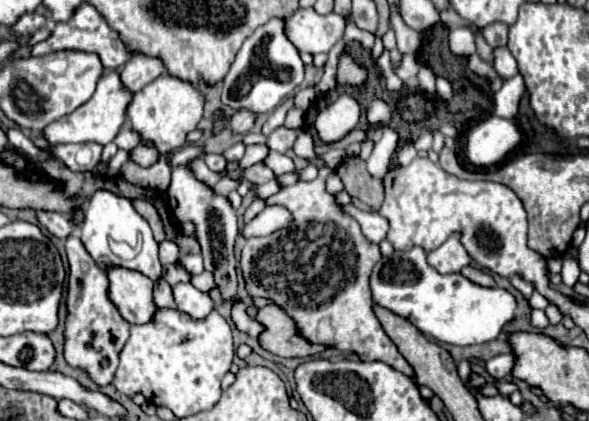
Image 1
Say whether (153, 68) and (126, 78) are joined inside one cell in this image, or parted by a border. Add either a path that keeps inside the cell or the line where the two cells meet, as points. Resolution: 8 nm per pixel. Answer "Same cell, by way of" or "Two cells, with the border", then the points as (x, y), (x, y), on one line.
Same cell, by way of (150, 64)

